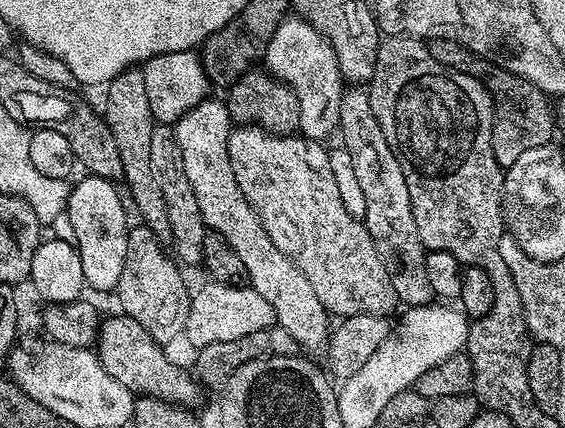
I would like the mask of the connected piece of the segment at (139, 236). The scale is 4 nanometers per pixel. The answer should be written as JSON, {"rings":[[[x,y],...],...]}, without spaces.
{"rings":[[[137,224],[129,229],[126,264],[122,264],[122,276],[114,294],[115,297],[120,297],[119,309],[138,320],[138,324],[142,324],[146,332],[150,332],[154,341],[161,344],[169,344],[168,342],[174,341],[176,337],[179,339],[186,328],[190,289],[188,290],[187,284],[184,283],[179,269],[181,270],[181,267],[174,261],[165,243],[159,242],[148,226]]]}

